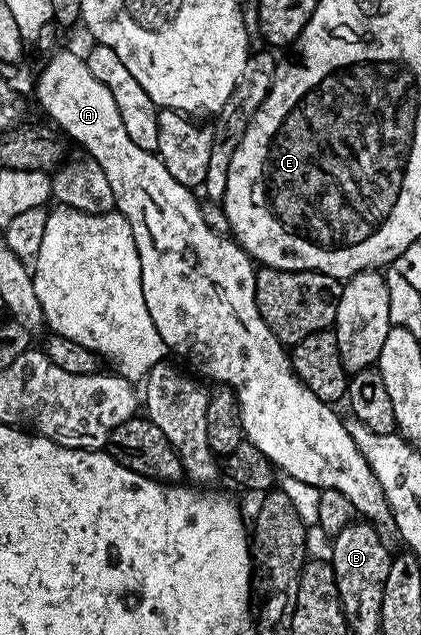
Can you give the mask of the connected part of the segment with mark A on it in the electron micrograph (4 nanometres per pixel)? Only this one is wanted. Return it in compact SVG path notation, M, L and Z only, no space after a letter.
M61 50L47 58L52 57L44 64L43 71L35 82L35 94L39 97L44 112L52 118L50 121L68 139L71 137L77 145L83 146L82 153L92 158L109 179L109 188L113 188L115 210L123 214L125 220L129 220L129 228L137 244L145 308L149 308L149 316L168 351L184 358L196 370L191 369L196 375L204 374L205 377L212 378L215 384L231 389L239 405L244 439L259 448L276 471L316 486L319 491L341 492L341 496L349 500L352 511L360 519L370 522L376 528L394 527L395 521L385 494L381 492L381 486L377 484L377 478L373 476L369 464L361 456L344 419L335 415L334 405L321 401L295 375L284 343L279 341L269 324L265 324L255 299L256 263L239 247L238 242L226 233L218 234L207 223L207 218L199 207L200 199L191 195L194 194L192 187L177 184L177 180L169 176L169 168L165 168L158 153L137 148L137 144L133 144L129 132L125 132L125 124L121 121L121 112L117 112L113 95L109 88L105 88L105 84L101 84L101 80L97 80L97 76L93 76L93 72L89 72L86 57L82 53Z

